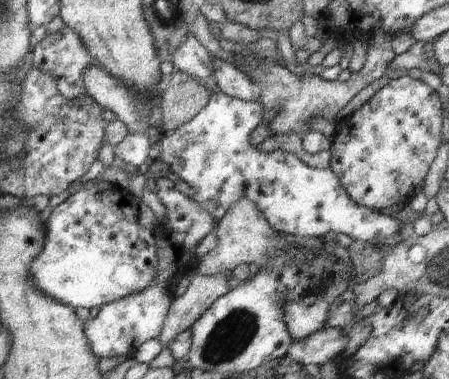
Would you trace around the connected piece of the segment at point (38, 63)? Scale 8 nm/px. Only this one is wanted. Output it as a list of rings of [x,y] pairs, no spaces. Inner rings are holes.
[[[67,25],[54,34],[45,35],[33,44],[31,62],[40,70],[51,73],[56,78],[59,92],[67,99],[82,99],[86,94],[84,72],[88,66],[97,65],[96,60],[87,52],[80,36]]]

